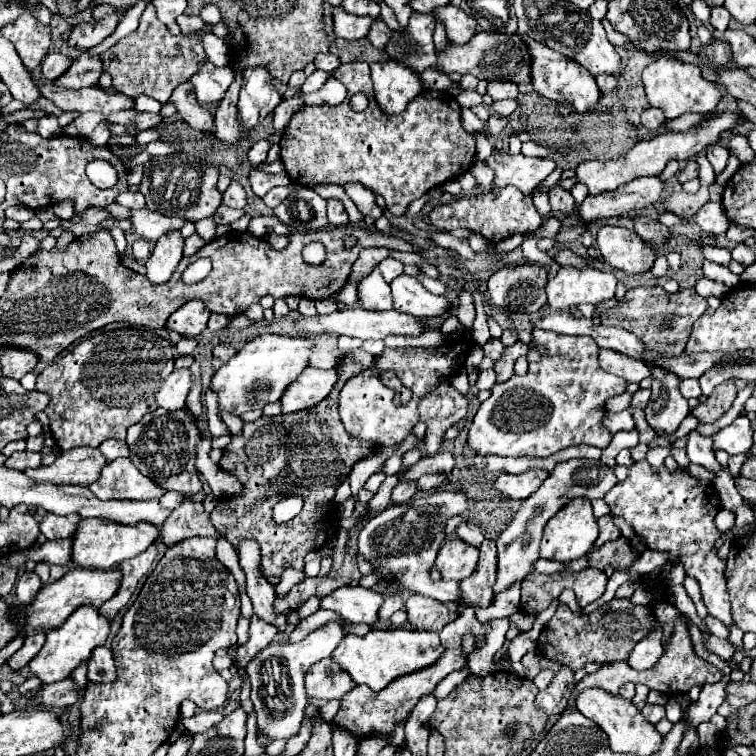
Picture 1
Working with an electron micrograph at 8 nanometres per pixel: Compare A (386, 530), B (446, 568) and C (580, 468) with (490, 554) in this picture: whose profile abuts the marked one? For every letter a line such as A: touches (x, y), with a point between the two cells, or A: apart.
A: touches (459, 593)
B: touches (476, 565)
C: touches (496, 567)

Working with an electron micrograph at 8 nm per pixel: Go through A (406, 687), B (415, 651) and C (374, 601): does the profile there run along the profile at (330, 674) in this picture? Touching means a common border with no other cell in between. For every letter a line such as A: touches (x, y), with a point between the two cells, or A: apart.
A: touches (348, 692)
B: touches (344, 669)
C: apart

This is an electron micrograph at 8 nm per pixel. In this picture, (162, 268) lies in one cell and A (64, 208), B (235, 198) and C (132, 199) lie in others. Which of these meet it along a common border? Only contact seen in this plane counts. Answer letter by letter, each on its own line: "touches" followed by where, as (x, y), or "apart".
A: apart
B: apart
C: apart

